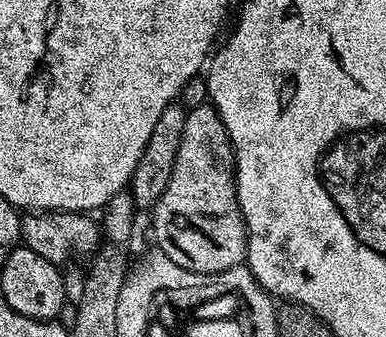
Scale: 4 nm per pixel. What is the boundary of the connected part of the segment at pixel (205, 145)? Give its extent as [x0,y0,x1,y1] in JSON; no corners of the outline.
[150,103,248,274]

